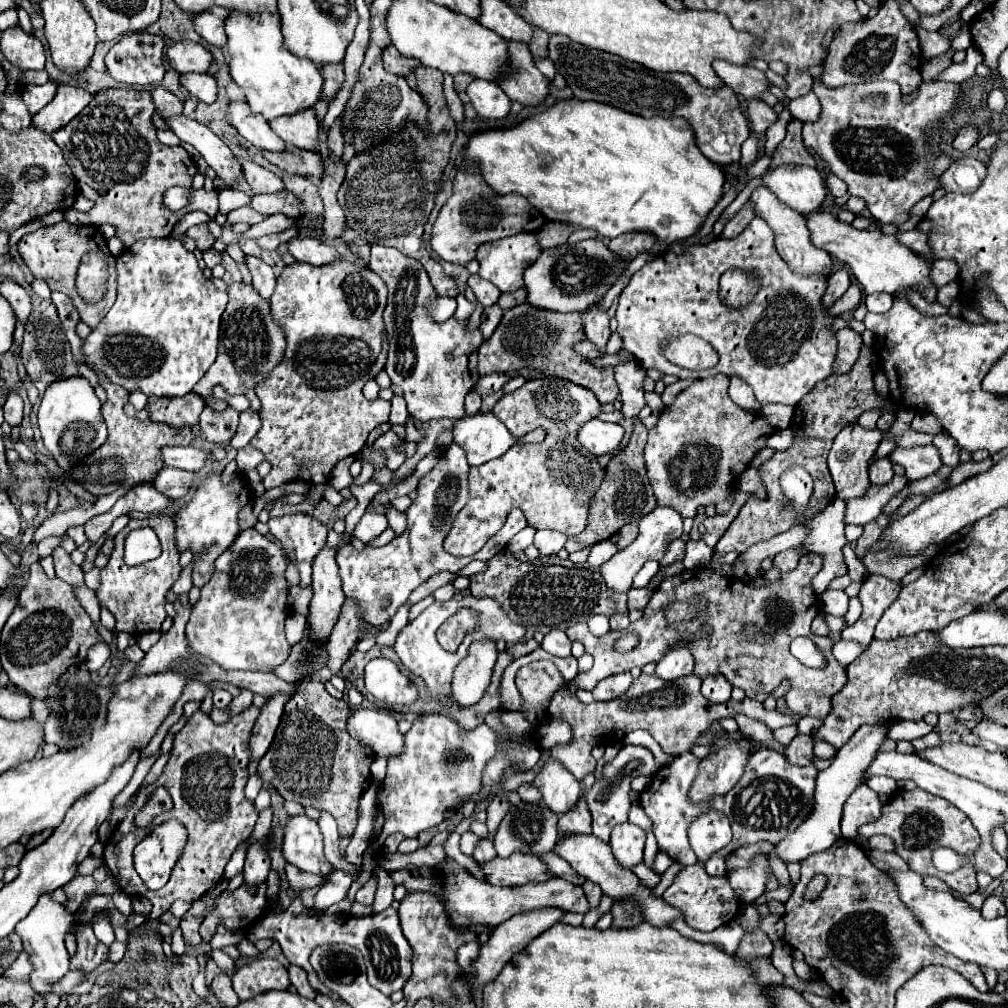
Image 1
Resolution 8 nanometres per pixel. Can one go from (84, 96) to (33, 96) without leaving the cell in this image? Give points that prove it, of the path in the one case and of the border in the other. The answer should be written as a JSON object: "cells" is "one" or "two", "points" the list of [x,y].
{"cells":"two","points":[[32,116],[37,115],[44,107],[46,107],[46,105],[49,105],[52,102],[52,99],[54,99],[54,97],[56,96],[57,84]]}

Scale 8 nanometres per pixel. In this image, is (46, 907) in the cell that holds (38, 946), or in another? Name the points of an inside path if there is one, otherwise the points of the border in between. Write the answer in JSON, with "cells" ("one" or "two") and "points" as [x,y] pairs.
{"cells":"one","points":[[44,927]]}

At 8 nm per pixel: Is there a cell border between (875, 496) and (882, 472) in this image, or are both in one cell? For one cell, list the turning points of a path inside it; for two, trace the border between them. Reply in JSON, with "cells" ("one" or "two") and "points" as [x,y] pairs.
{"cells":"two","points":[[871,484],[880,486],[889,483],[894,478],[895,475]]}

